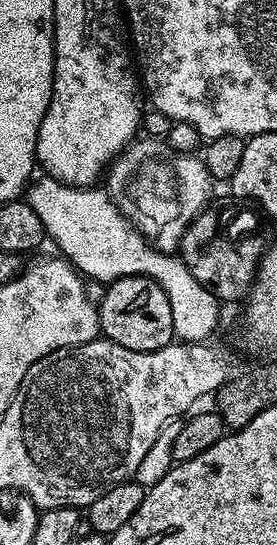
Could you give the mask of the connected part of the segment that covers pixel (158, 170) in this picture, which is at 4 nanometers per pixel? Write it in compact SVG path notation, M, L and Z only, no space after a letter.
M138 137L109 164L107 168L107 190L119 210L126 219L137 228L137 232L153 244L157 251L173 253L180 248L183 233L196 221L201 212L210 206L209 198L213 195L215 181L205 168L204 158L188 155L185 151L176 151L157 139Z

